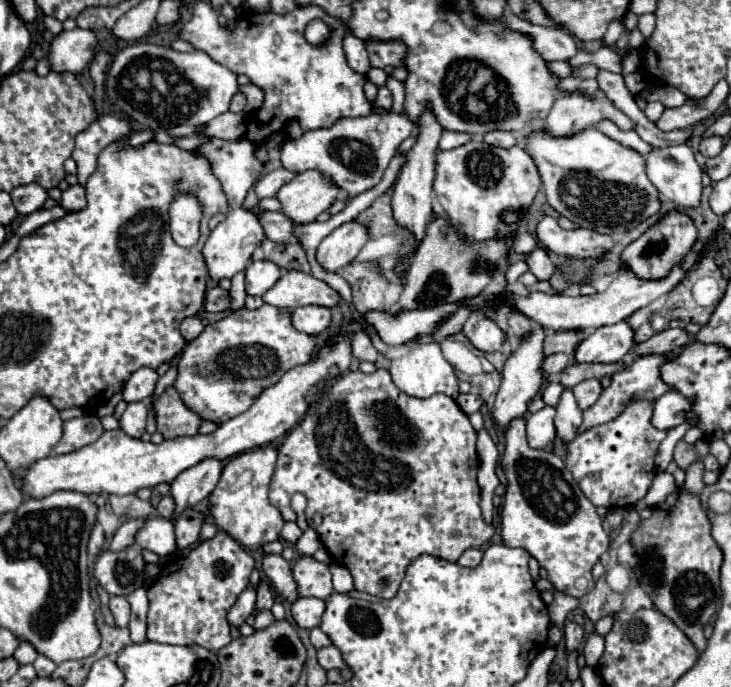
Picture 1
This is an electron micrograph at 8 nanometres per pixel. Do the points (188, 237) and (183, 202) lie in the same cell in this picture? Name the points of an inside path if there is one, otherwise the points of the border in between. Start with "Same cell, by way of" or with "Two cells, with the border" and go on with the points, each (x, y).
Same cell, by way of (193, 231)

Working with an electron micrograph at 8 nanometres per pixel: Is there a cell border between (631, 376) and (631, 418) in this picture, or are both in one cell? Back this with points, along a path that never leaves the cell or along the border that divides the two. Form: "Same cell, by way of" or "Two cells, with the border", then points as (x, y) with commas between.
Two cells, with the border (579, 433), (583, 433), (596, 425), (613, 421), (616, 417), (620, 416), (621, 412), (624, 412), (630, 401), (653, 402)

